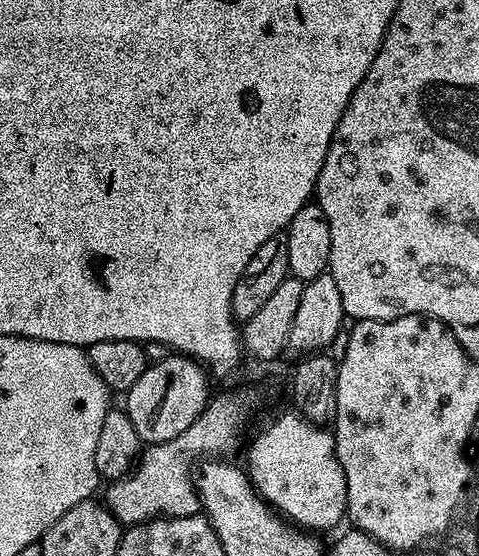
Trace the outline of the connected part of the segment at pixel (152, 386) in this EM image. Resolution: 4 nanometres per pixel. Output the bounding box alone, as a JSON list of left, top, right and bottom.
[123,356,211,444]

